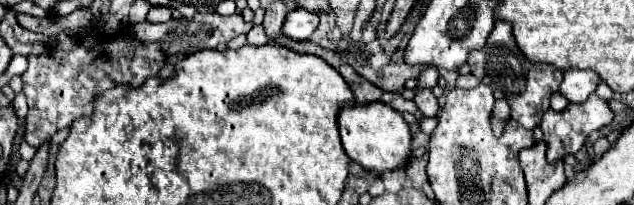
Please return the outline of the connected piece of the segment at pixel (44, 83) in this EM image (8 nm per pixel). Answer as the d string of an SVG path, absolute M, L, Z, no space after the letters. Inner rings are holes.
M97 38L95 42L77 42L73 50L63 50L53 44L49 52L27 58L29 68L21 76L23 94L27 96L29 112L25 118L25 142L33 148L41 148L63 128L69 128L75 118L91 116L93 96L119 84L141 86L147 78L157 76L165 66L167 54L159 42L141 42L135 38Z

